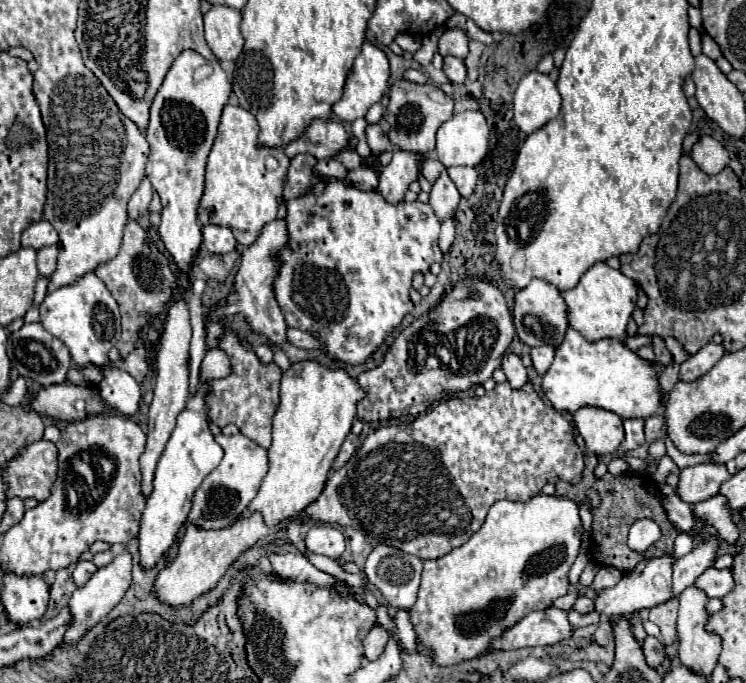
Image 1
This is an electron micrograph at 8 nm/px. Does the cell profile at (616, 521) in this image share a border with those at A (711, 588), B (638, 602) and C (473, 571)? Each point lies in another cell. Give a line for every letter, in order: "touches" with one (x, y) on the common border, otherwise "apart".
A: apart
B: touches (647, 557)
C: touches (568, 498)

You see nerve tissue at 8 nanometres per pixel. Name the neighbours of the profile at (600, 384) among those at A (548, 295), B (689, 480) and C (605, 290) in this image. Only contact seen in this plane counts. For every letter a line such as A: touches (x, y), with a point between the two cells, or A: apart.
A: touches (563, 338)
B: apart
C: touches (597, 340)

